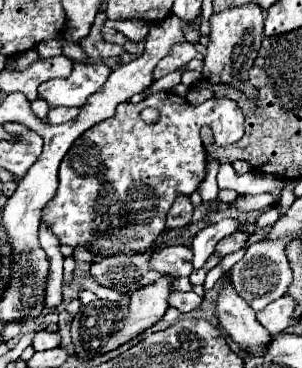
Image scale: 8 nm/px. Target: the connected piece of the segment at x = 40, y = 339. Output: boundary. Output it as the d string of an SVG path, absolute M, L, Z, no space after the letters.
M42 330L42 332L36 332L34 338L32 338L32 348L34 348L36 352L56 348L58 344L60 344L60 332L48 332L48 330Z

